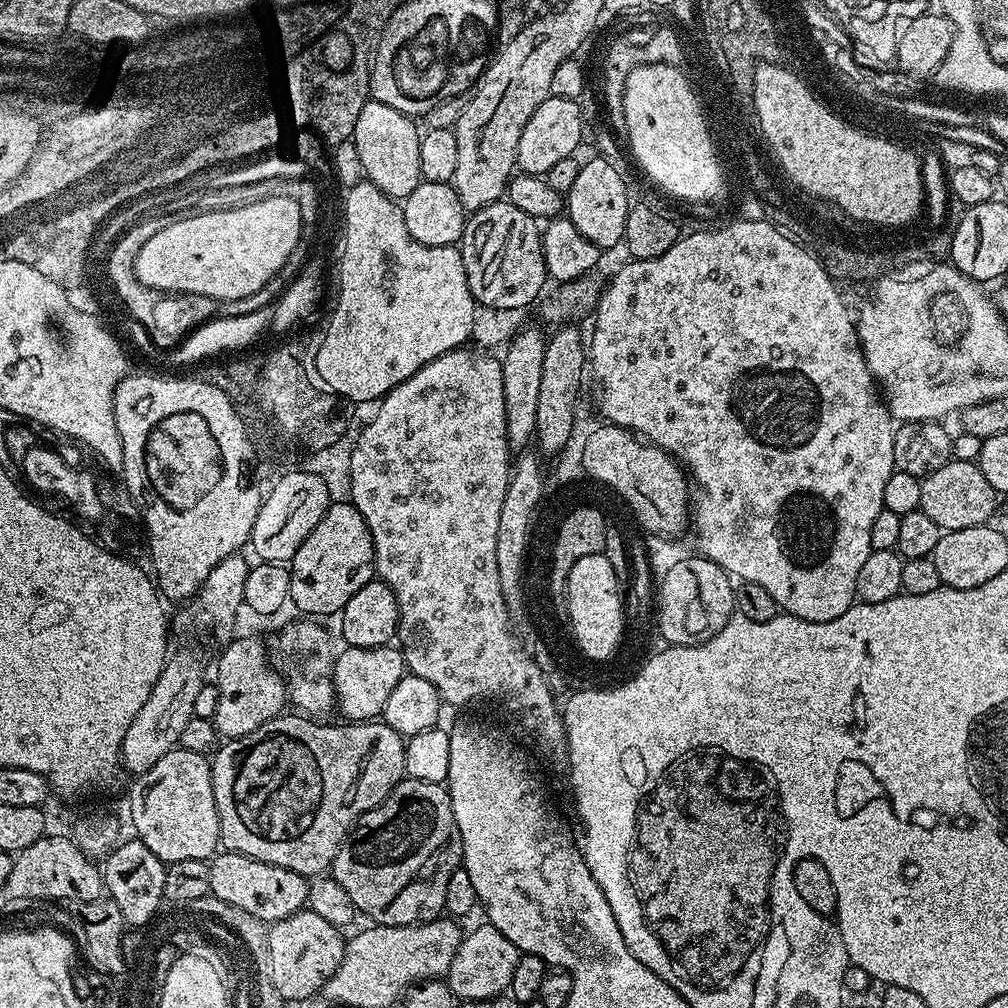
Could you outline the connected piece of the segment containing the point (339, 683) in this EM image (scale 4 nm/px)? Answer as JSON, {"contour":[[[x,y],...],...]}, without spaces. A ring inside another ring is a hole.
{"contour":[[[351,646],[345,647],[343,649],[345,652],[335,657],[333,666],[332,666],[332,681],[336,687],[336,698],[338,701],[338,712],[341,712],[341,717],[347,718],[352,722],[372,722],[377,719],[383,713],[384,707],[386,706],[386,698],[390,698],[390,694],[394,690],[394,686],[398,686],[398,682],[406,674],[406,669],[404,667],[404,655],[401,654],[399,647],[396,646],[385,646],[382,648],[354,648]]]}

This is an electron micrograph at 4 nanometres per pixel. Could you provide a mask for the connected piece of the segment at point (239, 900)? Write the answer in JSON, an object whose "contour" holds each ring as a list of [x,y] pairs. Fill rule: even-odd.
{"contour":[[[224,850],[212,857],[208,869],[210,870],[211,893],[232,906],[241,907],[245,917],[253,920],[275,922],[282,918],[290,918],[290,914],[301,911],[308,903],[309,881],[299,876],[294,870],[286,870],[277,864],[267,864],[237,852]]]}

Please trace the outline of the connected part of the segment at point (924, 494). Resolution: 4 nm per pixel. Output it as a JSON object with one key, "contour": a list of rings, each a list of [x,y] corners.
{"contour":[[[949,460],[946,466],[934,470],[920,482],[919,511],[925,512],[944,532],[970,530],[979,524],[988,524],[997,515],[998,493],[982,474],[979,463],[971,460]]]}

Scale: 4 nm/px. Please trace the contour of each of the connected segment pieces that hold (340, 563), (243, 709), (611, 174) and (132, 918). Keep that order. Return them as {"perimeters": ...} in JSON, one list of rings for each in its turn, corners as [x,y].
{"perimeters":[[[[351,502],[329,503],[322,522],[310,530],[290,561],[290,604],[308,618],[324,618],[343,612],[346,602],[374,579],[376,551],[372,535]]],[[[237,635],[223,645],[221,652],[224,653],[216,664],[214,677],[218,690],[218,710],[214,723],[221,737],[236,740],[281,715],[285,711],[289,695],[283,675],[273,665],[273,669],[268,665],[269,649],[258,637]]],[[[597,154],[592,158],[593,160],[585,159],[581,163],[578,178],[574,178],[574,186],[570,186],[570,190],[566,193],[566,218],[574,222],[574,226],[578,226],[578,234],[582,234],[582,238],[594,242],[601,250],[608,250],[615,244],[619,245],[624,239],[630,199],[628,200],[628,188],[624,185],[626,177],[613,169],[609,159],[604,159]]],[[[138,838],[121,839],[116,847],[103,857],[102,879],[107,899],[118,902],[122,918],[129,929],[143,929],[156,916],[160,904],[165,903],[164,887],[168,869],[164,861]]]]}

